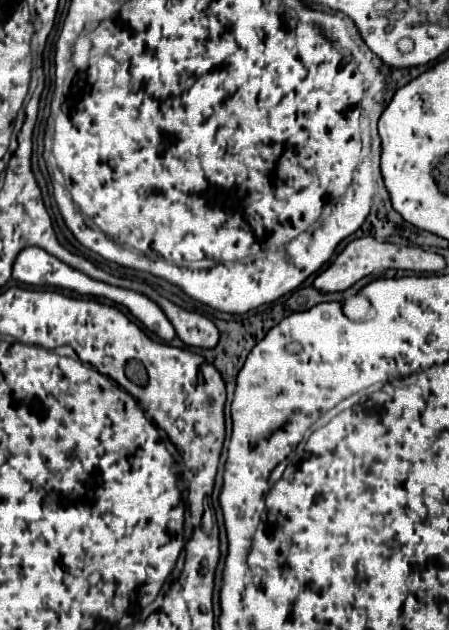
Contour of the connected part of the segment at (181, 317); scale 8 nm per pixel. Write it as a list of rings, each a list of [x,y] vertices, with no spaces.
[[[156,294],[154,300],[162,312],[168,316],[168,320],[172,322],[178,338],[186,344],[186,346],[194,346],[194,348],[216,348],[218,344],[218,328],[212,324],[212,320],[208,320],[206,316],[182,310],[178,306],[174,306],[172,302],[168,302],[166,298]]]

